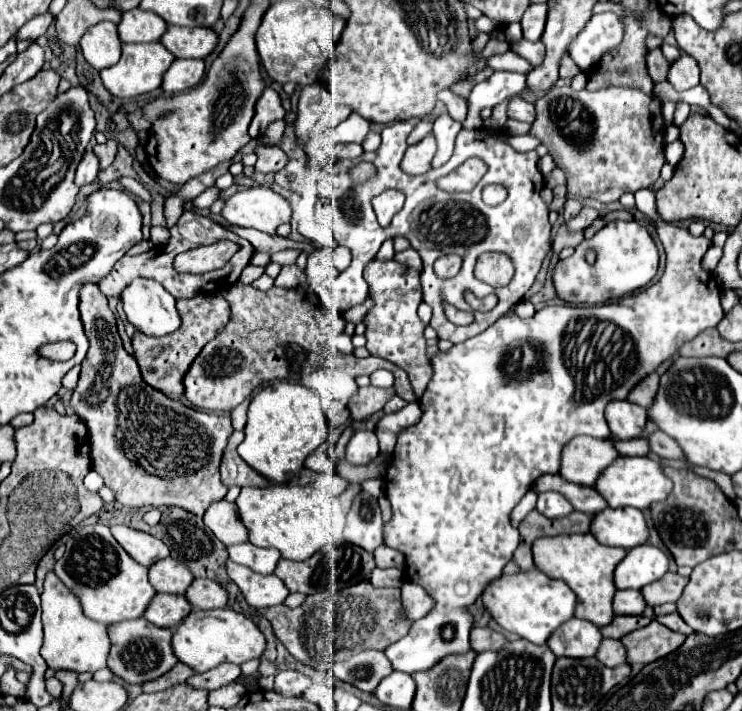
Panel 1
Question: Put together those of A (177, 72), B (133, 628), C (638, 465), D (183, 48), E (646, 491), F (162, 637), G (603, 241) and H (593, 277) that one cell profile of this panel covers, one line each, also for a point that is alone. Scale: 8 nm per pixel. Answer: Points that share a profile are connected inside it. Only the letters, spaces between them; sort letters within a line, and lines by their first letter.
A
B F
C E
D
G H

